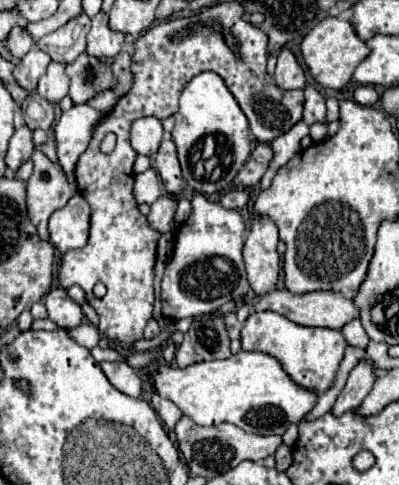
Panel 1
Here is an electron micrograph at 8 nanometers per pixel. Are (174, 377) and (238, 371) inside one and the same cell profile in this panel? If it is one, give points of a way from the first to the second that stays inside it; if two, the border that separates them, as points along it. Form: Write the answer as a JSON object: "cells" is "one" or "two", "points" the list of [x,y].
{"cells":"one","points":[[207,373]]}

